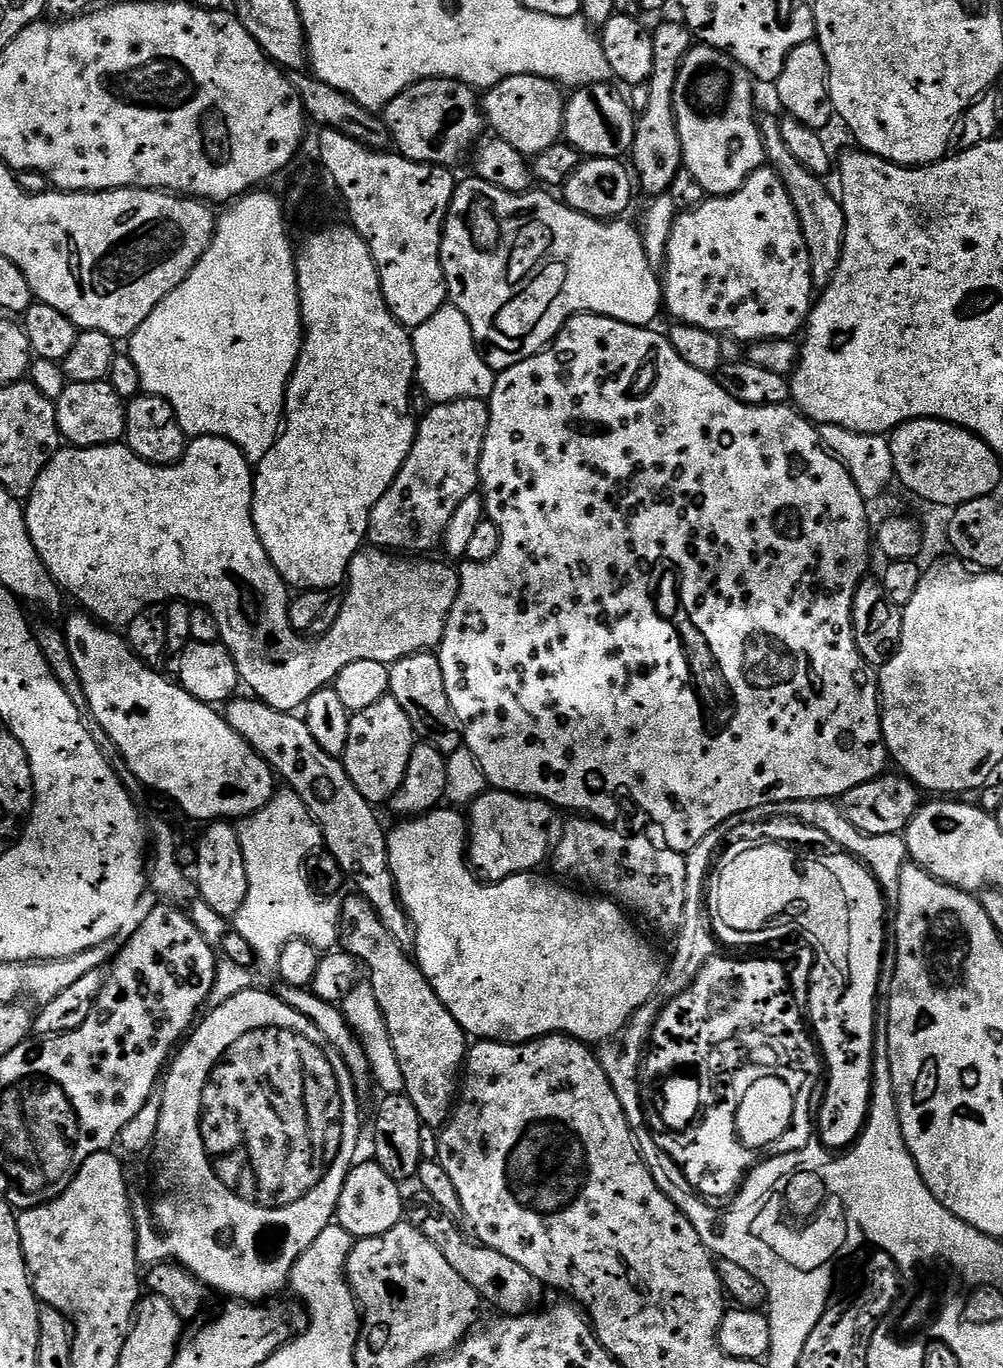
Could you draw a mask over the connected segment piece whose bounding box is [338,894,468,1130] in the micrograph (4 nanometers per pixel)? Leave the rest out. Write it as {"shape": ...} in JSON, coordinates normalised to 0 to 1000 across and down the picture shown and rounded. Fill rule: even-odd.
{"shape":[[[357,654],[342,656],[339,662],[339,686],[338,692],[348,696],[359,702],[364,708],[371,711],[365,713],[365,716],[371,720],[372,728],[377,731],[377,735],[384,743],[386,753],[390,759],[390,763],[397,773],[401,785],[404,789],[404,800],[409,802],[413,808],[417,811],[418,817],[422,821],[434,826],[440,825],[450,818],[451,811],[457,797],[457,789],[466,774],[467,757],[463,751],[453,744],[444,734],[434,727],[428,716],[421,712],[410,698],[397,692],[396,687],[385,677],[381,677],[381,671],[373,668],[373,662],[365,659]]]}

